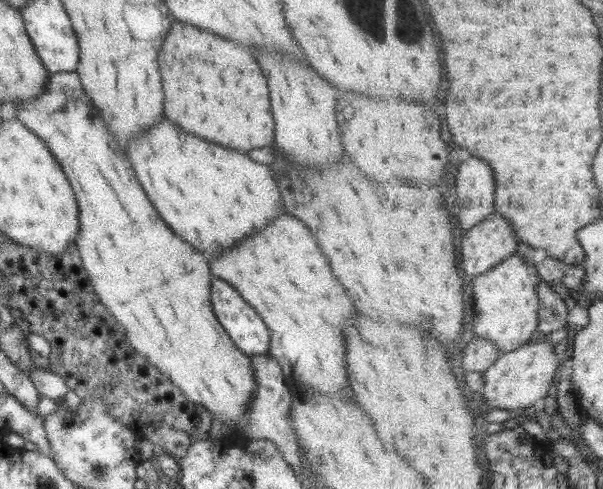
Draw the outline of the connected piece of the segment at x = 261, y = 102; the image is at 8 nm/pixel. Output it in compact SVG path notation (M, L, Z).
M174 23L160 45L158 67L164 83L164 115L180 129L244 153L270 144L274 137L274 123L270 117L266 79L262 77L252 53L244 45L230 43L228 39L220 39L218 35L188 27L184 23Z

